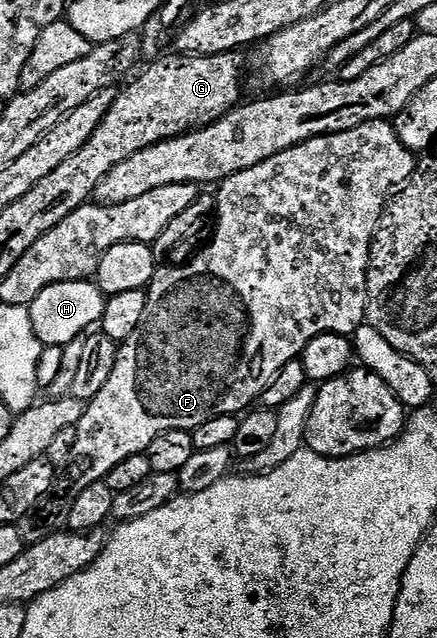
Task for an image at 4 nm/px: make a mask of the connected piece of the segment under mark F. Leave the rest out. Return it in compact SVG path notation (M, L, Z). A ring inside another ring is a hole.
M384 119L382 121L361 123L361 127L353 127L353 131L341 131L333 135L314 137L305 143L301 143L297 147L289 147L289 151L281 151L281 155L273 155L273 159L265 159L265 163L257 163L257 167L249 167L249 171L241 171L237 175L228 177L226 181L222 182L222 184L218 186L219 193L217 192L217 218L219 217L219 226L215 229L215 238L212 239L211 245L205 246L188 265L179 265L176 269L163 269L167 267L156 268L155 278L151 280L151 284L147 289L145 315L141 319L137 331L133 331L133 335L129 335L129 339L119 345L119 354L117 355L117 363L113 367L113 375L109 375L109 380L106 381L105 387L101 387L101 391L97 391L97 395L93 400L86 402L79 424L75 426L77 429L77 443L76 446L73 447L71 458L68 459L62 472L56 476L53 487L49 491L49 495L45 495L45 499L41 499L41 503L37 503L37 507L33 507L33 511L29 511L29 515L25 515L25 519L21 519L18 523L24 542L26 542L27 545L35 545L41 539L45 539L49 535L66 530L67 516L69 515L69 511L73 511L73 502L76 501L77 495L81 495L81 491L85 491L85 487L89 487L89 483L97 483L98 481L106 479L109 475L109 471L113 471L113 467L117 467L117 463L122 463L125 459L129 459L129 455L146 453L149 443L153 443L153 439L157 439L159 433L173 431L174 429L194 431L197 427L201 427L201 423L209 423L209 419L217 419L217 415L239 415L244 411L250 410L252 406L260 400L260 397L264 391L270 387L270 384L277 379L278 373L282 371L285 365L290 361L299 359L303 355L303 349L315 336L325 335L326 333L354 334L355 330L367 320L367 265L371 261L371 244L375 242L375 234L379 232L379 220L383 218L383 210L387 208L389 198L396 190L410 181L416 168L416 154L403 146L401 139L397 135L394 124L392 124L390 120Z

